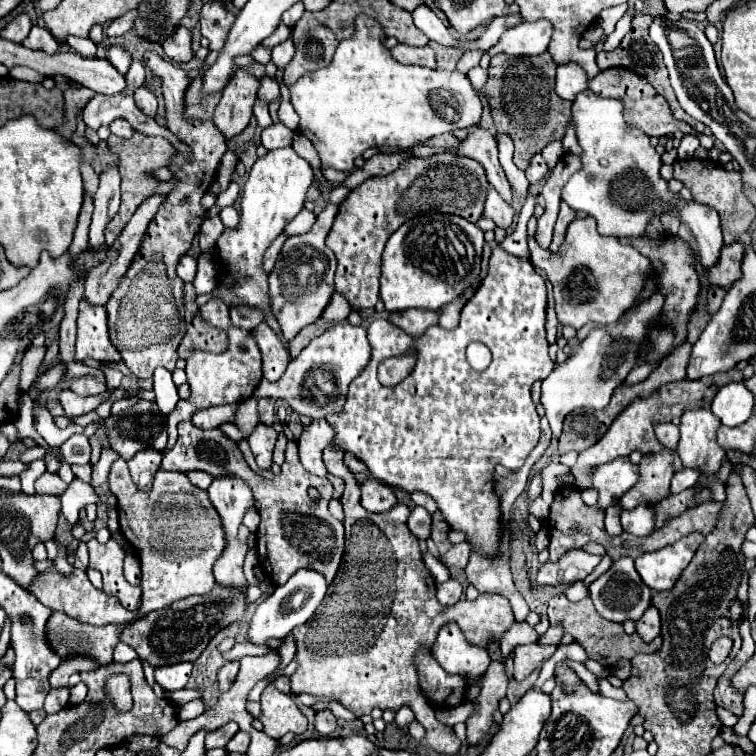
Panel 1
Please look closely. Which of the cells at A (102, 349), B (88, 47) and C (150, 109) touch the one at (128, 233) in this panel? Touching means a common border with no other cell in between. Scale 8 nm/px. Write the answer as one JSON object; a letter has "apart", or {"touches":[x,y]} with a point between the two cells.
{"A":{"touches":[91,304]},"B":"apart","C":"apart"}

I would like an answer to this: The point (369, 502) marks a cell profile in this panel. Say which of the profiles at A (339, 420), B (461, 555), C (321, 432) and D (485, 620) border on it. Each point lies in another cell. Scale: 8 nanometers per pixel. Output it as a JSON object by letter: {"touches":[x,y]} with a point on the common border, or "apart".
{"A":{"touches":[383,482]},"B":"apart","C":"apart","D":{"touches":[369,510]}}

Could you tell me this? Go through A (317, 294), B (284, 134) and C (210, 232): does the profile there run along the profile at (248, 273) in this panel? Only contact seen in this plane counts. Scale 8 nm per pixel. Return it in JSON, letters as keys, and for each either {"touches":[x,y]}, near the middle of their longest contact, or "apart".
{"A":{"touches":[268,293]},"B":{"touches":[279,147]},"C":{"touches":[218,239]}}

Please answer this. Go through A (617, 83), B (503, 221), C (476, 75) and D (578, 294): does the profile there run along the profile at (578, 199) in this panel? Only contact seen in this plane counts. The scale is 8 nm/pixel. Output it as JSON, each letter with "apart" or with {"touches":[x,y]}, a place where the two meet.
{"A":{"touches":[621,111]},"B":"apart","C":"apart","D":{"touches":[597,228]}}

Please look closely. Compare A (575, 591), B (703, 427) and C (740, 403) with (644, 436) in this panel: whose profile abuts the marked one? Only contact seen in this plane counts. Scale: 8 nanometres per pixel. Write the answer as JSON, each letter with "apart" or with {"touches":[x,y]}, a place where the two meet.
{"A":"apart","B":{"touches":[694,409]},"C":{"touches":[714,396]}}

